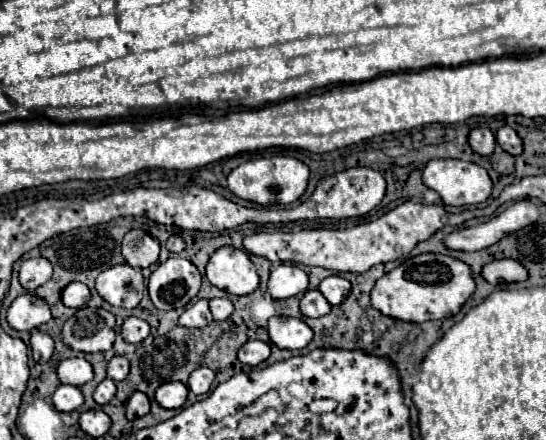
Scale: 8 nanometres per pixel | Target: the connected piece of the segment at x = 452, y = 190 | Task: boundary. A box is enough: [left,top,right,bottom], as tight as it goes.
[422,160,492,206]

